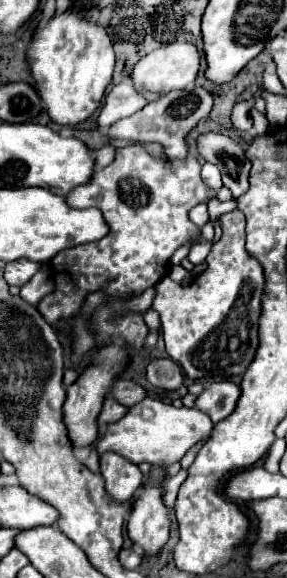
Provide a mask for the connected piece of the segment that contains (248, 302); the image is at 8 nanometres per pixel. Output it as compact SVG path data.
M239 209L221 215L221 227L223 227L223 237L215 243L213 251L209 253L209 257L207 257L207 269L205 269L201 275L193 277L193 281L191 281L189 285L185 285L185 287L181 287L179 283L171 281L169 277L163 277L163 279L155 285L157 295L155 295L155 299L153 299L153 309L161 315L161 331L163 331L163 337L165 337L167 355L183 369L183 373L185 373L185 377L187 377L189 381L205 379L205 377L235 377L235 375L243 375L243 373L247 371L247 367L251 365L251 361L255 359L255 351L257 351L257 347L259 347L259 315L261 315L261 297L263 297L263 291L265 291L263 267L261 267L261 263L259 263L255 257L251 257L251 255L247 253L247 249L245 249L245 215L243 215Z

